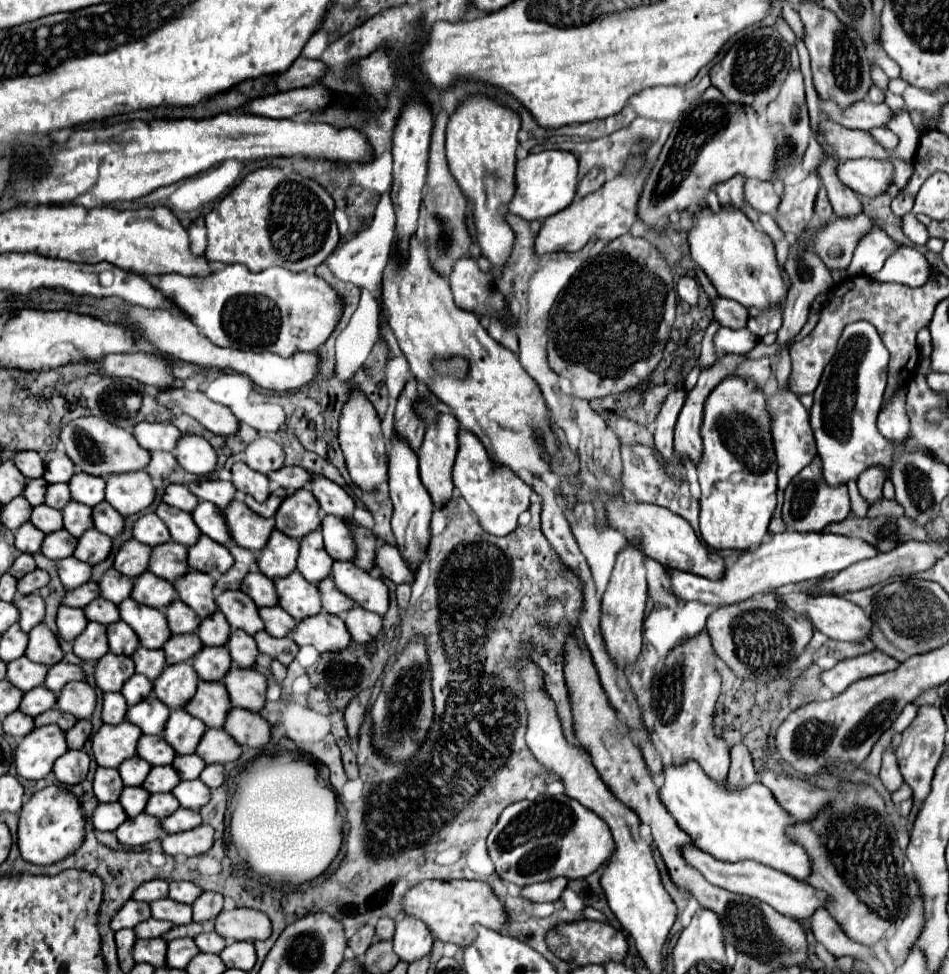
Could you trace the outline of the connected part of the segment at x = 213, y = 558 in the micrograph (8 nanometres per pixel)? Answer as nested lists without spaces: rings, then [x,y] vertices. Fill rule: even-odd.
[[[201,535],[197,545],[189,547],[189,567],[195,571],[225,573],[227,569],[231,569],[231,565],[233,565],[233,557],[229,549],[221,543],[211,541],[205,535]]]

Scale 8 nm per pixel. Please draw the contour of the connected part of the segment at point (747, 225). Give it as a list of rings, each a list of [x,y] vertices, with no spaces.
[[[721,207],[719,213],[695,209],[693,215],[695,227],[689,229],[691,257],[709,275],[719,295],[761,311],[783,309],[787,287],[769,235],[759,231],[739,209]]]

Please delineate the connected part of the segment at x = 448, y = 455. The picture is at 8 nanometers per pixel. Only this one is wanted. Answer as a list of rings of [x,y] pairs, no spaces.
[[[439,413],[439,421],[435,421],[435,425],[429,425],[425,431],[425,439],[423,445],[419,447],[419,471],[421,471],[421,481],[425,485],[425,489],[429,491],[431,499],[435,505],[443,505],[451,499],[453,495],[453,479],[451,479],[451,469],[455,463],[455,455],[457,455],[457,431],[459,431],[459,423],[455,419],[455,415],[451,413]]]

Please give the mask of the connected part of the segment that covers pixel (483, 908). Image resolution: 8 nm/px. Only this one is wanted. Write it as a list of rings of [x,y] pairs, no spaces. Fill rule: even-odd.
[[[459,879],[459,881],[423,881],[415,885],[403,901],[403,911],[407,915],[415,915],[417,919],[425,921],[431,933],[447,943],[455,943],[459,947],[471,945],[475,941],[475,927],[473,925],[483,925],[493,931],[505,931],[509,923],[507,909],[503,901],[493,893],[493,889],[485,881],[469,881],[469,879]]]

